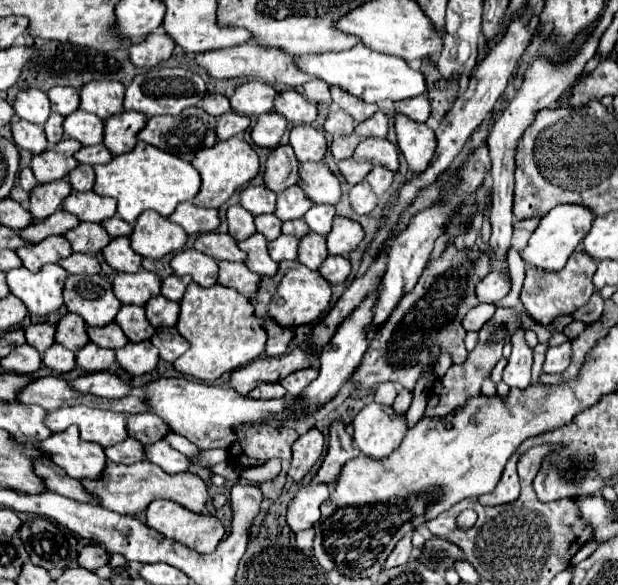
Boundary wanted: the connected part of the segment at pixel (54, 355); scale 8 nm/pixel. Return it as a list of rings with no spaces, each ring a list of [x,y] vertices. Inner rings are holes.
[[[52,344],[44,352],[42,358],[44,358],[44,364],[58,374],[66,374],[66,372],[74,370],[74,366],[76,366],[76,354],[68,348],[64,348],[62,344]]]

